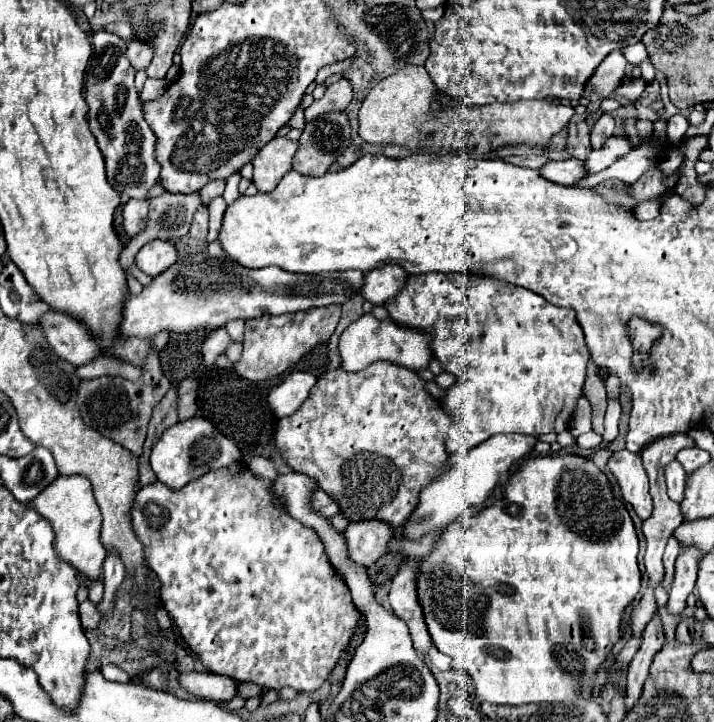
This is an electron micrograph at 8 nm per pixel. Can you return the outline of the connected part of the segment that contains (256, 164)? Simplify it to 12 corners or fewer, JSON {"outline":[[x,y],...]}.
{"outline":[[275,137],[253,159],[261,193],[291,171],[297,143]]}

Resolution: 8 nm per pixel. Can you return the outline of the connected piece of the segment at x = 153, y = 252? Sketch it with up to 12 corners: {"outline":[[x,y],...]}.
{"outline":[[169,241],[147,243],[135,265],[149,277],[159,275],[177,261]]}

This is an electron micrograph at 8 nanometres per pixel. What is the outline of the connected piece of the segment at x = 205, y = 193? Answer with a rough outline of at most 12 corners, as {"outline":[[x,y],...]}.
{"outline":[[213,181],[199,191],[203,203],[221,197],[225,181]]}

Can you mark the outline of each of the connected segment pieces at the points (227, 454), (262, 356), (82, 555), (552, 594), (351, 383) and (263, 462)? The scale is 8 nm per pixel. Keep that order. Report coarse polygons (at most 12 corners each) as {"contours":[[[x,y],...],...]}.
{"contours":[[[203,417],[179,421],[151,453],[157,479],[179,489],[243,461]],[[341,307],[245,321],[235,371],[277,377],[327,343]],[[59,475],[33,499],[57,555],[97,581],[107,553],[89,481]],[[531,455],[419,561],[495,705],[571,701],[639,541],[587,457]],[[405,367],[335,369],[275,445],[347,521],[395,529],[451,417]],[[253,457],[247,463],[257,477],[275,479],[277,469],[267,457]]]}

